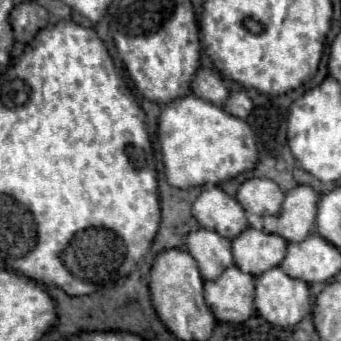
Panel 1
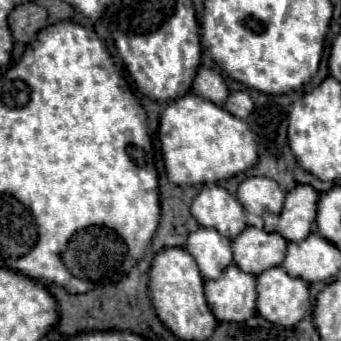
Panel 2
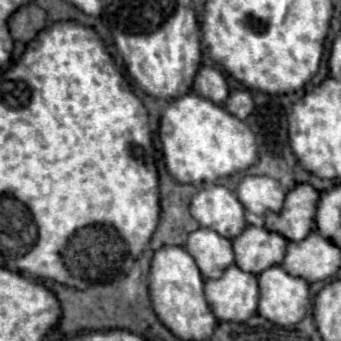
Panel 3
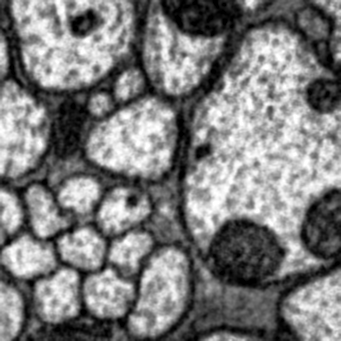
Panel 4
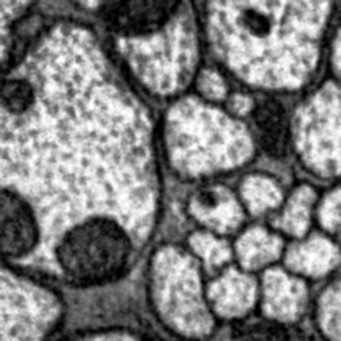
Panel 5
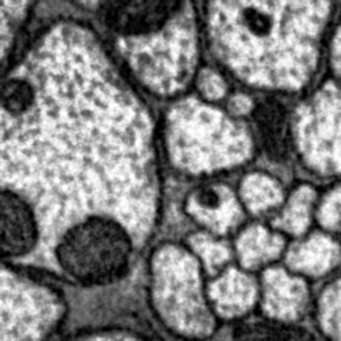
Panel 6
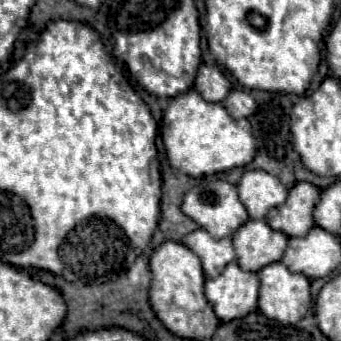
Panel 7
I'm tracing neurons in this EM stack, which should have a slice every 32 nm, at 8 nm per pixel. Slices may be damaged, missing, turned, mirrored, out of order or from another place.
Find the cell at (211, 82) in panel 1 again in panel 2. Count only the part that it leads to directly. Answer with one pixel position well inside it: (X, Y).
(209, 83)

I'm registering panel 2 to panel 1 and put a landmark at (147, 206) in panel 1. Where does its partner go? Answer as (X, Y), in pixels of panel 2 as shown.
(147, 206)

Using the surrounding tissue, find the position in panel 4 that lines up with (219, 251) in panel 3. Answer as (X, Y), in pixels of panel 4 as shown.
(121, 251)

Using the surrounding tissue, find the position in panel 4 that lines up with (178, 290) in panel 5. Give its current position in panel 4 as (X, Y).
(162, 290)

